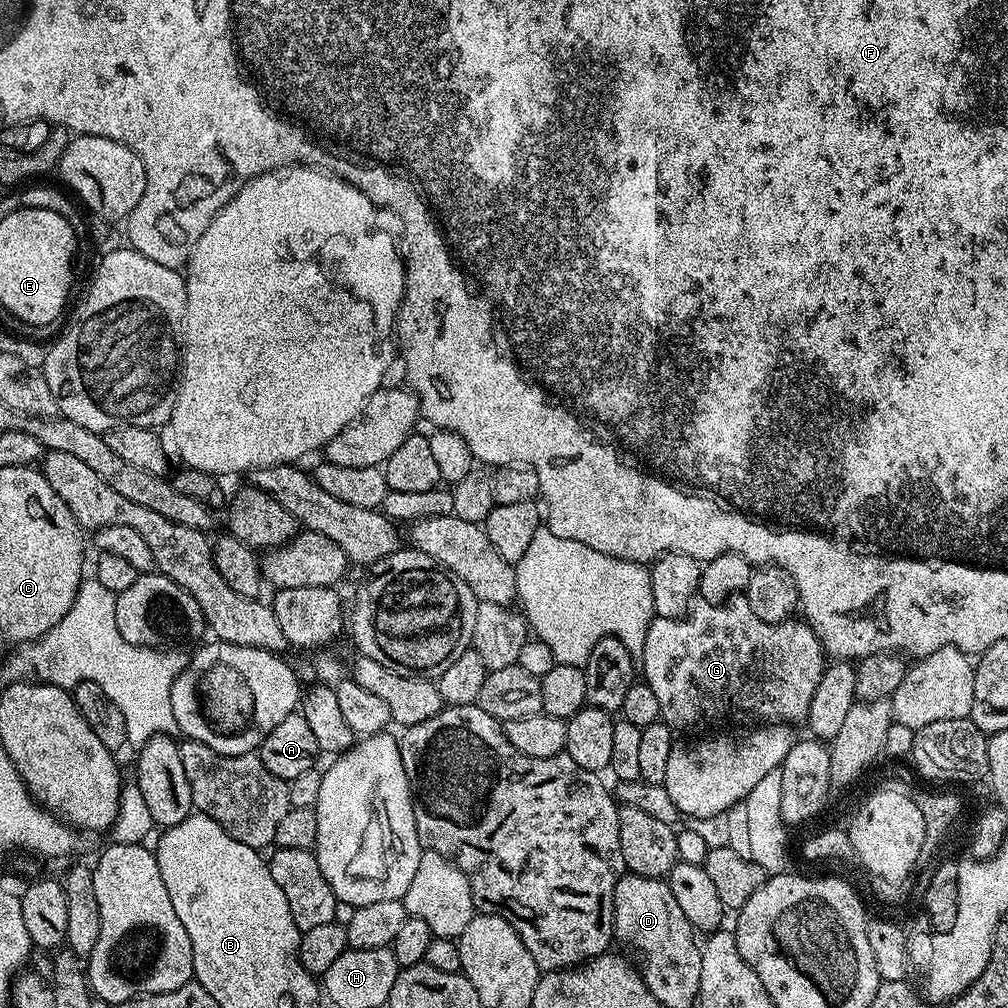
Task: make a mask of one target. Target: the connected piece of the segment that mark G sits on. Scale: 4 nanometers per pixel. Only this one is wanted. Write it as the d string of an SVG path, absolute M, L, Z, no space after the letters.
M737 594L723 604L697 599L682 618L656 616L646 630L642 680L658 697L660 720L673 730L692 728L727 712L749 712L760 722L793 722L807 717L810 700L814 698L814 690L818 690L818 682L822 682L825 667L824 647L807 622L800 618L789 618L780 624L762 622L750 610L748 599Z

